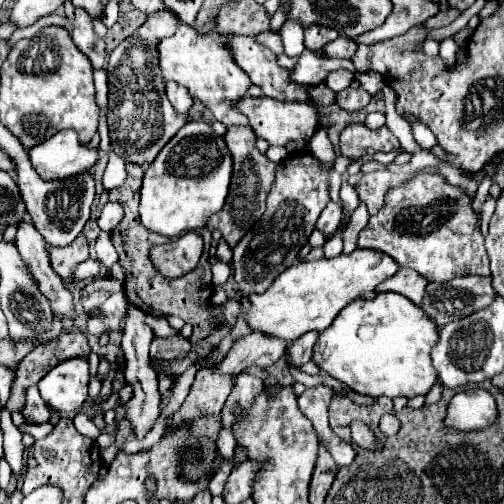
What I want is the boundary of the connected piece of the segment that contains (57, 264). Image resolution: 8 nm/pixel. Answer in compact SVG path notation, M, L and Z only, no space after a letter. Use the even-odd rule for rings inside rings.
M80 233L68 247L48 247L48 253L50 253L50 263L52 263L52 269L62 277L62 279L68 279L72 269L88 259L88 241L86 237Z

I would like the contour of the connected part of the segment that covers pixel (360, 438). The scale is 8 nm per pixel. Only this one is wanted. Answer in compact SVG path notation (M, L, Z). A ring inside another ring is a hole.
M352 421L352 423L350 423L350 429L352 429L352 441L354 441L358 447L370 449L370 451L380 451L380 449L382 449L382 445L376 441L374 431L372 431L368 425L364 425L364 423L360 423L360 421Z

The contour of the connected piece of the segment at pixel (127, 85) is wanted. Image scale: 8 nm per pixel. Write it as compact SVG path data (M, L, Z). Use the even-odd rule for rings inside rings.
M170 11L156 13L126 41L122 41L108 59L108 127L112 151L126 163L148 167L162 147L176 135L186 123L186 115L180 115L164 95L164 77L158 65L158 39L176 31L178 19Z

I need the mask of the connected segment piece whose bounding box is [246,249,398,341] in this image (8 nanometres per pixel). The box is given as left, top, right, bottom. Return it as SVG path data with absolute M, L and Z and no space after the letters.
M356 249L350 255L338 255L334 259L308 261L288 267L272 281L272 287L260 295L248 295L250 309L246 323L250 331L258 331L268 337L280 337L284 341L296 341L308 331L322 333L334 317L354 299L372 299L376 285L398 271L398 263L388 259L380 251Z

